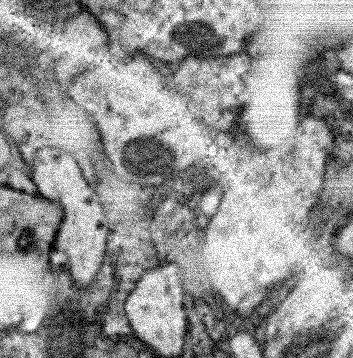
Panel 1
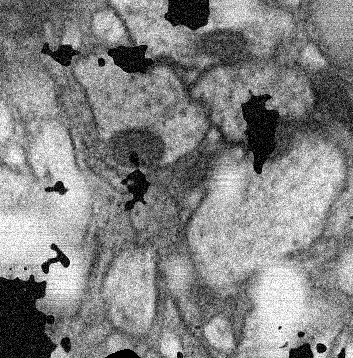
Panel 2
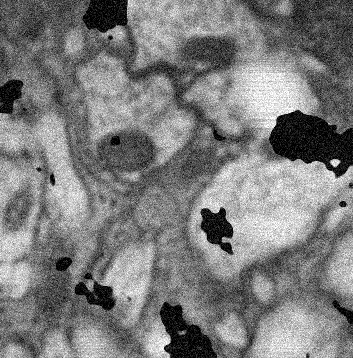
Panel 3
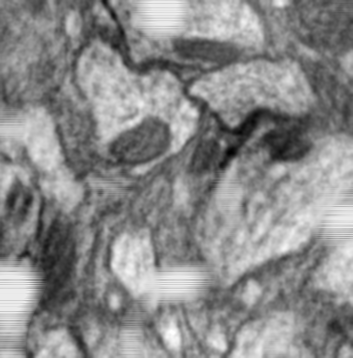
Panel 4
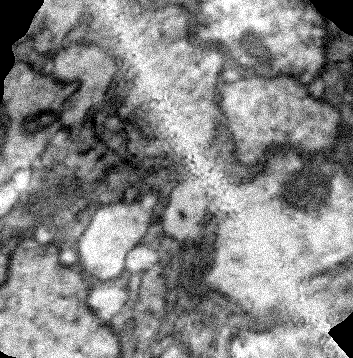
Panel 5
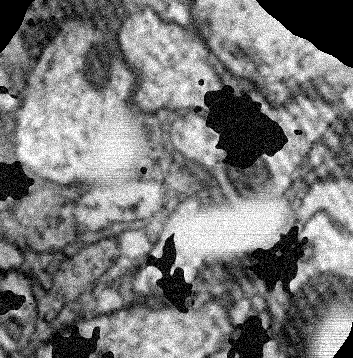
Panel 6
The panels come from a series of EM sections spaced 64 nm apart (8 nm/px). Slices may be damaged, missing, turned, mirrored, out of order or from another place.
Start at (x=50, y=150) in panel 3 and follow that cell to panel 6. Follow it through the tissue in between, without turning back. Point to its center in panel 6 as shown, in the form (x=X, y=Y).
(x=352, y=206)

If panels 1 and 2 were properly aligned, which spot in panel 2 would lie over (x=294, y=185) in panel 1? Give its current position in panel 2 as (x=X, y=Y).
(x=300, y=212)

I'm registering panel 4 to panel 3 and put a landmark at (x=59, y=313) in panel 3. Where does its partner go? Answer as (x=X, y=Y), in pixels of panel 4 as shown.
(x=60, y=313)

